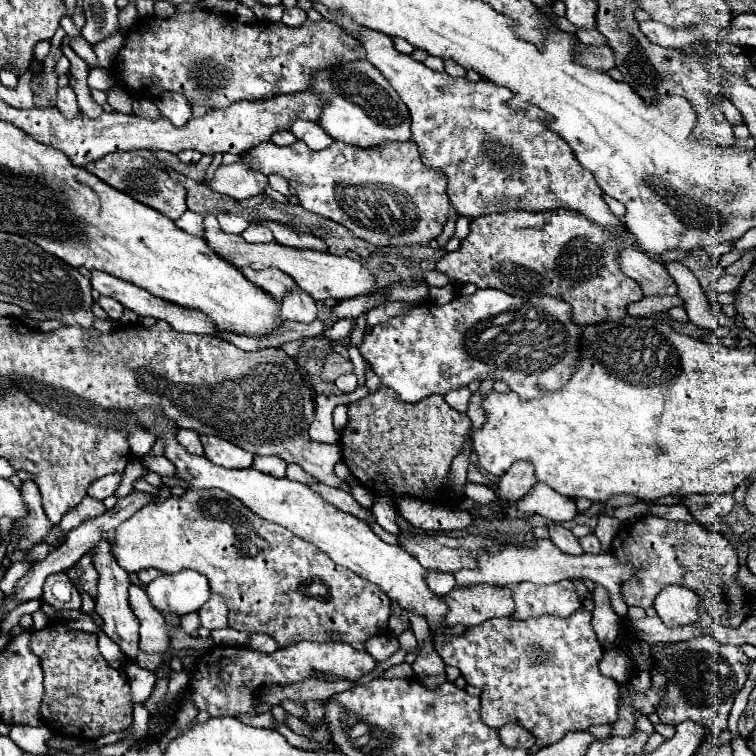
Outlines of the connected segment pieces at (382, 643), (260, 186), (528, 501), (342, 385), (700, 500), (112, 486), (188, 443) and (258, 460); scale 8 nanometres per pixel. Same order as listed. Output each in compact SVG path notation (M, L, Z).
M374 636L372 640L368 640L366 644L366 652L376 660L376 662L384 662L386 658L390 658L396 650L398 650L398 640L390 638L390 636Z
M242 162L236 164L222 164L214 172L214 178L210 180L210 188L216 192L222 192L234 200L244 200L256 194L262 194L268 186L268 178L264 174L248 170Z
M536 482L536 486L518 502L518 508L528 514L540 514L546 516L552 522L564 522L574 520L578 514L576 504L572 498L558 494L544 482Z
M344 374L334 384L338 386L340 392L354 392L358 386L358 380L356 380L356 374Z
M690 494L682 498L682 504L700 524L716 524L726 516L734 506L734 496L708 496L708 494Z
M122 474L120 476L104 476L102 480L96 480L90 488L88 488L88 496L90 498L96 498L96 500L104 500L108 496L114 494L114 490L118 488L122 480Z
M178 430L176 440L178 440L178 444L184 446L190 454L198 454L198 456L204 454L204 448L202 448L202 444L200 444L200 440L198 440L198 432L194 432L194 430Z
M256 456L252 468L276 478L282 478L286 474L286 462L280 460L278 456Z

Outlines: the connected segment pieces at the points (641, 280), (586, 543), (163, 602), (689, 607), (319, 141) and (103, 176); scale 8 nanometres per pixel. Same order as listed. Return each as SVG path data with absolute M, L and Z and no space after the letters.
M622 248L620 252L620 270L642 286L644 296L674 296L678 292L678 286L666 272L664 264L654 262L632 248Z
M592 532L588 536L578 538L578 542L580 542L580 546L582 546L584 552L590 552L590 554L598 554L600 552L600 540Z
M182 570L176 574L162 574L146 586L152 606L160 612L174 612L184 616L200 610L210 598L208 580L196 570Z
M668 586L660 592L660 596L656 596L654 608L660 620L668 628L678 628L678 626L694 624L700 618L698 602L700 598L692 590L680 586Z
M300 120L300 122L294 124L290 130L292 130L292 134L294 134L298 140L302 140L310 150L324 150L324 148L328 148L328 146L334 142L334 138L328 136L328 134L320 128L318 122Z
M112 152L112 154L88 164L86 170L92 172L94 176L98 176L100 180L104 180L106 184L110 184L112 188L116 188L120 192L126 192L132 198L136 198L138 202L158 210L160 214L168 216L170 220L176 220L186 212L186 192L184 192L184 188L178 186L176 180L172 180L166 172L154 168L148 160L144 160L136 152Z

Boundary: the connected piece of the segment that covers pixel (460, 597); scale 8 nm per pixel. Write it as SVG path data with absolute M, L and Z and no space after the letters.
M476 584L470 588L454 588L444 596L444 600L450 606L446 616L448 626L476 626L484 620L510 616L514 612L512 592L506 586Z

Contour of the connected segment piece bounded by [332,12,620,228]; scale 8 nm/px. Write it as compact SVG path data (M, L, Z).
M332 12L336 16L336 24L346 28L348 34L354 38L360 38L362 46L366 48L366 60L376 64L384 78L392 84L392 88L398 92L402 102L408 106L412 116L412 140L418 144L422 162L432 168L446 174L446 192L452 202L452 206L468 218L478 218L496 212L492 208L498 206L498 212L506 210L554 210L554 208L568 208L578 210L590 220L606 226L616 228L620 224L618 216L614 216L608 208L608 204L602 200L602 190L596 184L592 172L586 168L580 168L576 164L576 158L572 156L568 144L556 136L548 126L544 126L546 114L540 112L540 108L528 108L528 112L514 112L506 106L506 100L512 98L512 92L508 88L496 88L494 84L488 84L486 80L480 80L476 84L468 82L466 78L452 78L446 72L430 70L426 64L416 62L412 56L400 54L392 46L392 38L386 34L380 34L376 30L366 30L364 26L354 24L348 20L348 16L340 12Z

